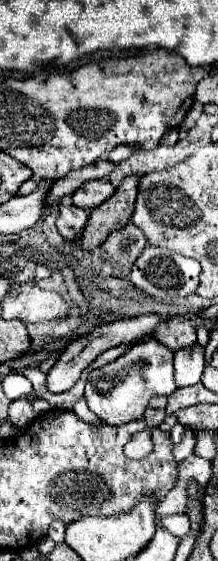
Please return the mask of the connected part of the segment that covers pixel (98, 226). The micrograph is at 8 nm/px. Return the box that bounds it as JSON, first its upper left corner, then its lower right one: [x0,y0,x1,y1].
[79,177,137,251]

